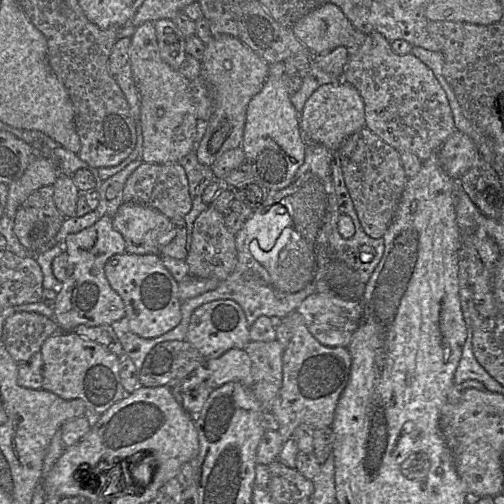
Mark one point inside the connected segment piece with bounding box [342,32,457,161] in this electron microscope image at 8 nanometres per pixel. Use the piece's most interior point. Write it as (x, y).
(405, 105)

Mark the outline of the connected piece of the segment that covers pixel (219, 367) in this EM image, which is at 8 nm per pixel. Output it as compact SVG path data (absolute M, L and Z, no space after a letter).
M233 348L218 358L207 359L205 367L212 374L215 386L239 382L252 387L252 362L244 349Z

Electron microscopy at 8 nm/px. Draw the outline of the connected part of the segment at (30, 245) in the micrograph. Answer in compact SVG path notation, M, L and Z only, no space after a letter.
M53 185L42 186L31 193L17 209L14 233L30 253L51 241L65 219L53 200Z

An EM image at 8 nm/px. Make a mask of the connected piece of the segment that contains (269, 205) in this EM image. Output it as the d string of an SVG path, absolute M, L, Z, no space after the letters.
M320 144L306 145L304 161L297 169L290 184L279 190L268 190L267 197L262 205L245 219L243 226L235 234L236 265L233 272L226 280L221 281L217 288L182 301L180 305L181 320L174 329L156 338L142 338L130 330L126 317L110 325L122 345L124 355L133 361L138 370L148 353L158 343L186 340L192 313L207 302L219 299L235 301L242 308L250 326L260 316L285 318L295 311L305 298L316 292L316 285L320 280L325 279L327 267L331 261L329 254L326 253L325 245L323 245L328 224L331 222L331 231L334 229L337 234L340 234L337 229L340 212L331 178L333 152Z

